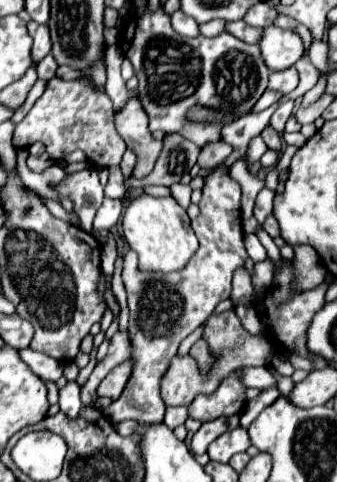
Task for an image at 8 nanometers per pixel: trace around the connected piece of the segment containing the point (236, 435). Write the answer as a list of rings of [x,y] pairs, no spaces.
[[[236,427],[236,429],[220,435],[216,441],[212,441],[210,447],[208,447],[208,455],[210,455],[212,461],[228,463],[234,453],[246,451],[248,447],[250,447],[248,431],[244,427]]]

